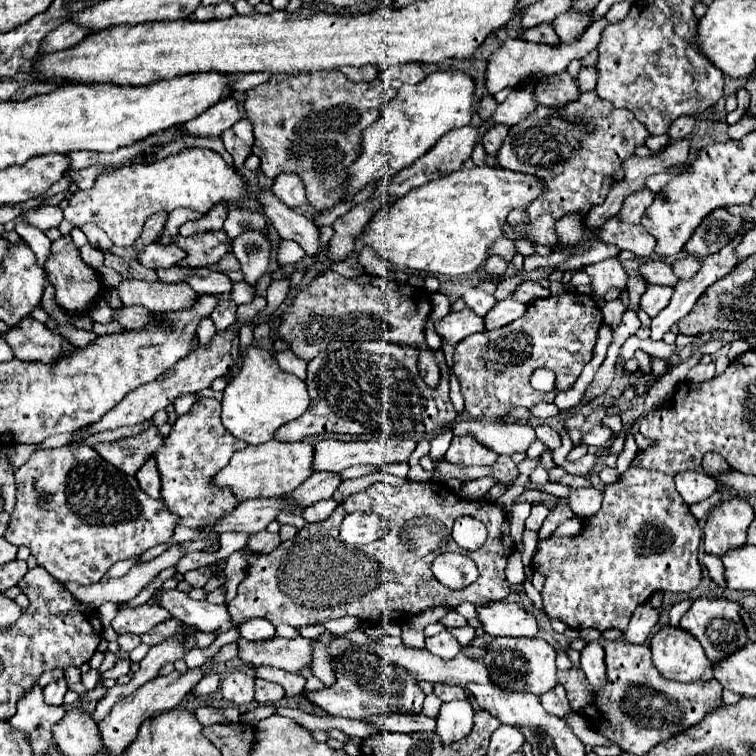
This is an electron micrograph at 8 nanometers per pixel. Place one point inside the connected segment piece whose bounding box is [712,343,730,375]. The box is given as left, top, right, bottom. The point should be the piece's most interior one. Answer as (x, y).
(721, 357)

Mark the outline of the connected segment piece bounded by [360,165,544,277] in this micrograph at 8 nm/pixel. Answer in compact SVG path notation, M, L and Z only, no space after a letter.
M472 167L472 169L458 169L446 177L440 177L432 183L426 183L424 187L412 189L408 195L398 199L394 205L380 209L364 233L360 235L362 243L370 249L376 251L380 259L394 267L408 267L412 271L426 271L426 273L440 273L448 277L460 277L460 275L470 275L478 271L484 261L488 259L488 245L502 237L502 225L506 223L508 213L514 207L526 209L532 199L536 199L540 193L544 193L544 185L540 179L514 173L502 167Z

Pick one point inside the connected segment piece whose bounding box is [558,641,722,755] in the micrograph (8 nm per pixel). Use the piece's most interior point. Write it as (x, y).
(638, 708)

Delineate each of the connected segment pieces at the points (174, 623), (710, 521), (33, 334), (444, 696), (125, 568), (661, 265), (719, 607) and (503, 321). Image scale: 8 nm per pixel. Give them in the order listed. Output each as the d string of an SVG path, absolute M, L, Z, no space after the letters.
M166 619L164 623L158 623L152 631L148 631L148 633L144 633L140 639L142 639L142 643L146 643L146 645L158 645L158 643L162 643L166 637L172 637L178 629L180 629L180 621L178 619Z
M732 497L714 505L704 523L704 551L722 557L728 549L742 547L752 519L754 509L742 497Z
M24 319L20 327L8 329L2 333L2 337L10 345L14 359L20 361L52 363L58 355L64 355L64 351L72 347L58 333L52 333L44 323L38 323L36 319Z
M434 683L434 693L436 693L442 701L466 699L466 693L462 691L462 687L456 687L456 685L446 685L446 683Z
M140 555L132 557L132 559L126 559L126 561L120 561L120 563L114 563L114 565L110 567L108 575L110 575L110 577L122 577L122 575L126 575L126 573L130 571L130 567L136 565L138 561L140 561Z
M660 259L646 261L644 265L640 265L640 275L644 277L648 285L676 285L678 283L676 275L672 273L672 267Z
M694 599L690 609L684 613L684 617L680 619L680 627L688 633L692 633L700 645L704 647L704 653L710 661L720 661L726 655L734 653L736 649L744 647L748 637L746 637L746 629L744 623L740 619L740 605L728 599Z
M502 299L498 301L484 317L484 327L486 331L492 331L492 329L498 329L498 327L504 327L508 323L512 323L514 319L522 317L526 313L526 305L524 303L518 303L514 299Z

